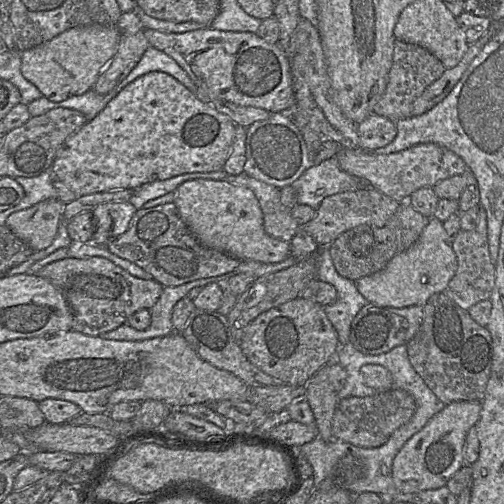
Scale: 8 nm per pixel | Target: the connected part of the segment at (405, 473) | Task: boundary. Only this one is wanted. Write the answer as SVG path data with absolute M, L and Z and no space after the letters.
M456 401L434 415L427 424L406 441L392 465L392 479L397 491L417 493L438 489L464 464L464 445L467 433L476 425L481 412L479 401Z

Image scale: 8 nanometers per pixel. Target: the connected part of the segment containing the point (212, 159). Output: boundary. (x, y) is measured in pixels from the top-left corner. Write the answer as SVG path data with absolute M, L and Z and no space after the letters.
M144 74L124 87L92 120L87 121L58 148L52 166L54 179L63 182L77 197L106 191L136 190L142 185L196 172L223 168L232 148L236 125L199 100L169 74Z

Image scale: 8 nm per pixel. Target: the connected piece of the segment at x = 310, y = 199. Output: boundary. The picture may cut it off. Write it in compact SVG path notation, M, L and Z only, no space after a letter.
M337 158L311 164L291 185L296 191L296 202L317 209L324 198L344 191L357 190L367 185L343 171Z

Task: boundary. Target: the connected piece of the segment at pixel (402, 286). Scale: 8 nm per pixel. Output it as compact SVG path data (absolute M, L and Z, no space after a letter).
M429 218L418 240L407 250L394 256L384 269L355 281L357 290L370 303L379 307L403 308L424 306L436 293L446 290L457 270L457 258L447 241L443 222Z

